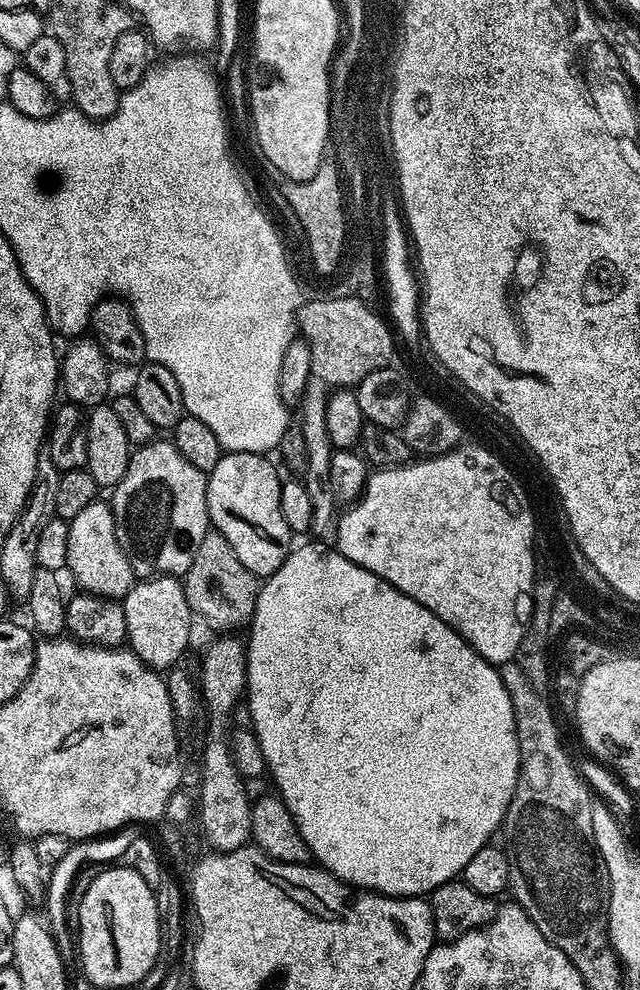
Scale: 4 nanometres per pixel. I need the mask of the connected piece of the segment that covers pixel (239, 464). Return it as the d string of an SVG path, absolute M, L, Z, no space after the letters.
M228 450L207 473L211 527L223 534L234 554L238 554L238 562L242 562L242 566L246 566L246 570L258 578L270 577L278 566L282 566L293 543L291 540L294 540L294 533L286 526L286 518L282 518L282 476L276 473L275 466L268 458L259 452Z

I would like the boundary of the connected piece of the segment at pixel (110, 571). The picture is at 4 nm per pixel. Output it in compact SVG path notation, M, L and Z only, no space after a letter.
M93 498L82 506L82 510L78 510L76 517L69 523L66 568L72 571L73 578L85 588L85 593L122 598L132 587L132 564L128 561L129 553L125 545L122 540L120 545L119 539L121 537L118 535L116 519L112 517L111 503L104 501L103 504L99 498Z

